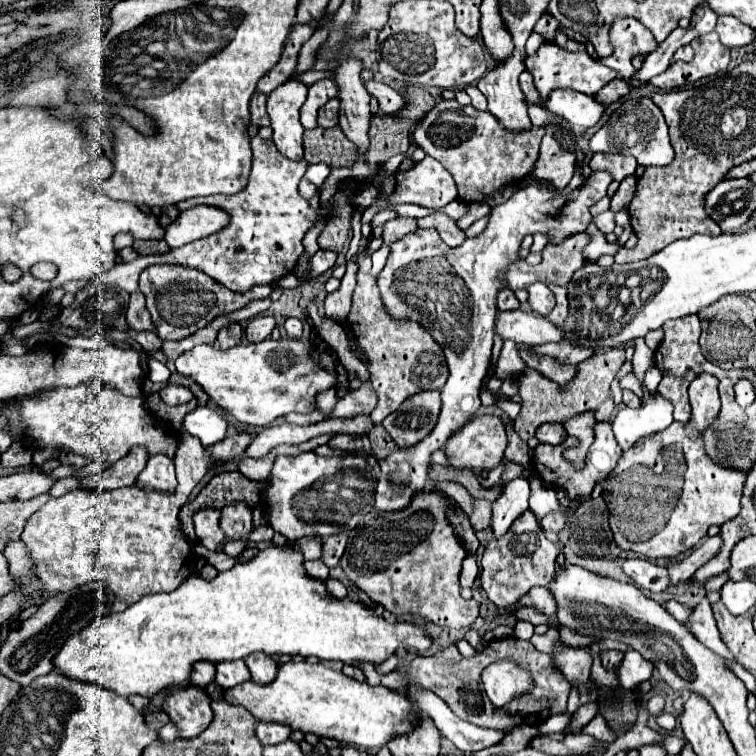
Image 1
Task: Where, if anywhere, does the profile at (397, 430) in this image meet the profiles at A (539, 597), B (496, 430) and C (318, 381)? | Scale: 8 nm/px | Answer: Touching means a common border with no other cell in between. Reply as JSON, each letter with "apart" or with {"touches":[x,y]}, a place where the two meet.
{"A":"apart","B":"apart","C":"apart"}

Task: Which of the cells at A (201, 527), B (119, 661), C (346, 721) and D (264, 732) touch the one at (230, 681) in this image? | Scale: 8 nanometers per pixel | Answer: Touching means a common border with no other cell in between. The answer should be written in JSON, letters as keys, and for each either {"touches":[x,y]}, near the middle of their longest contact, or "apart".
{"A":"apart","B":{"touches":[229,660]},"C":{"touches":[237,684]},"D":"apart"}

